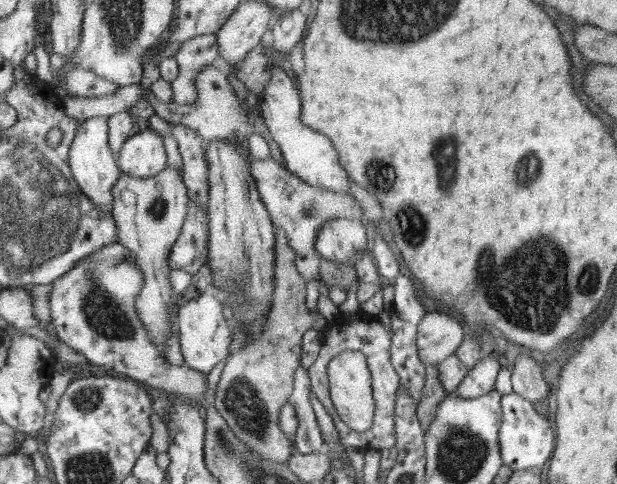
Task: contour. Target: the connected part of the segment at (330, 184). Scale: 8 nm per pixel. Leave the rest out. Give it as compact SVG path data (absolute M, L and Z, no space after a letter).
M275 63L272 65L272 73L272 83L261 91L258 105L265 125L279 145L286 167L312 185L321 185L326 189L348 194L350 181L346 169L340 165L339 151L327 135L303 123L303 98L294 87L297 81L288 78L280 65Z

